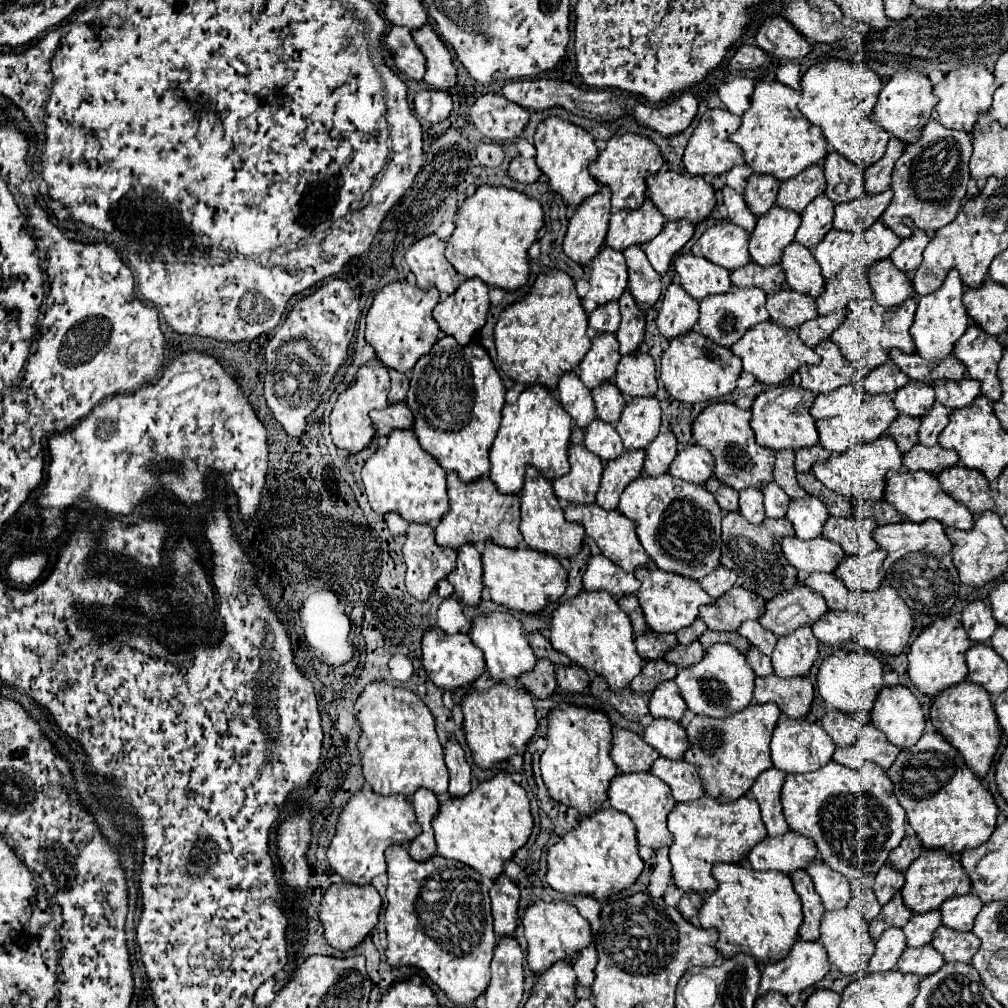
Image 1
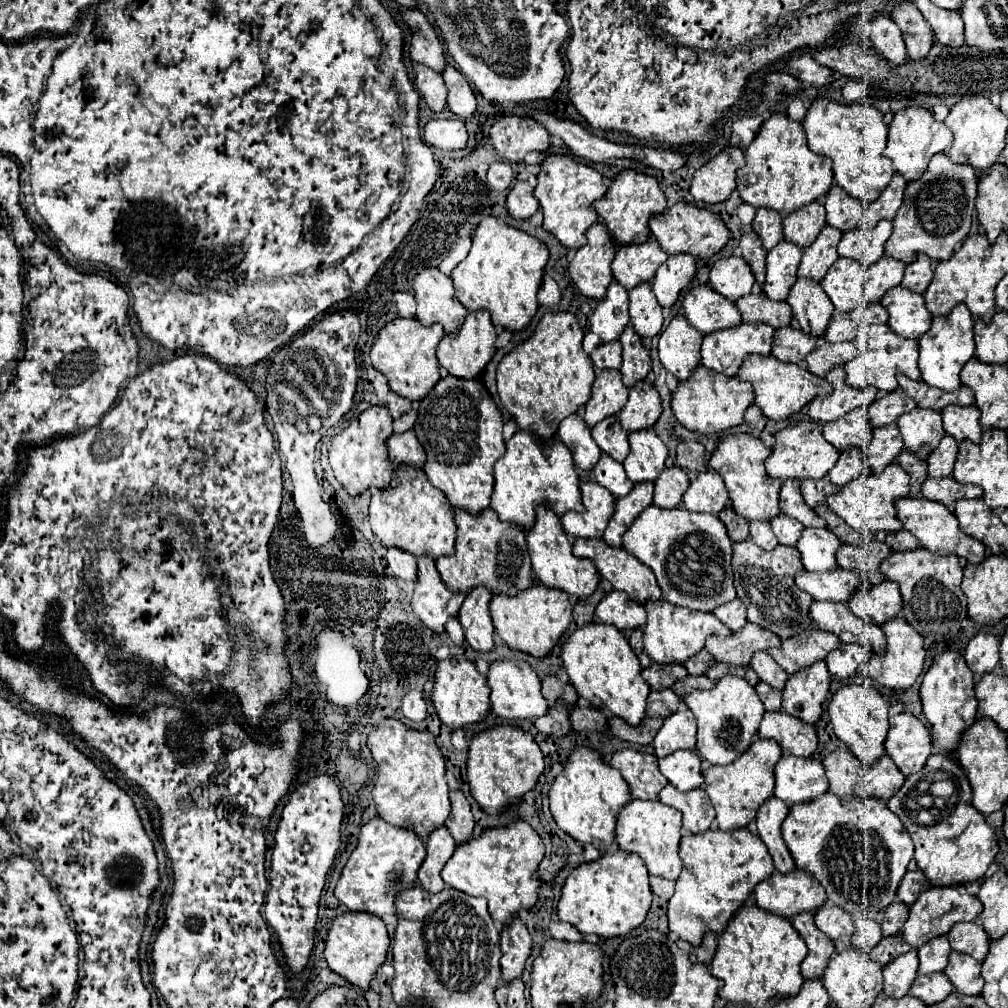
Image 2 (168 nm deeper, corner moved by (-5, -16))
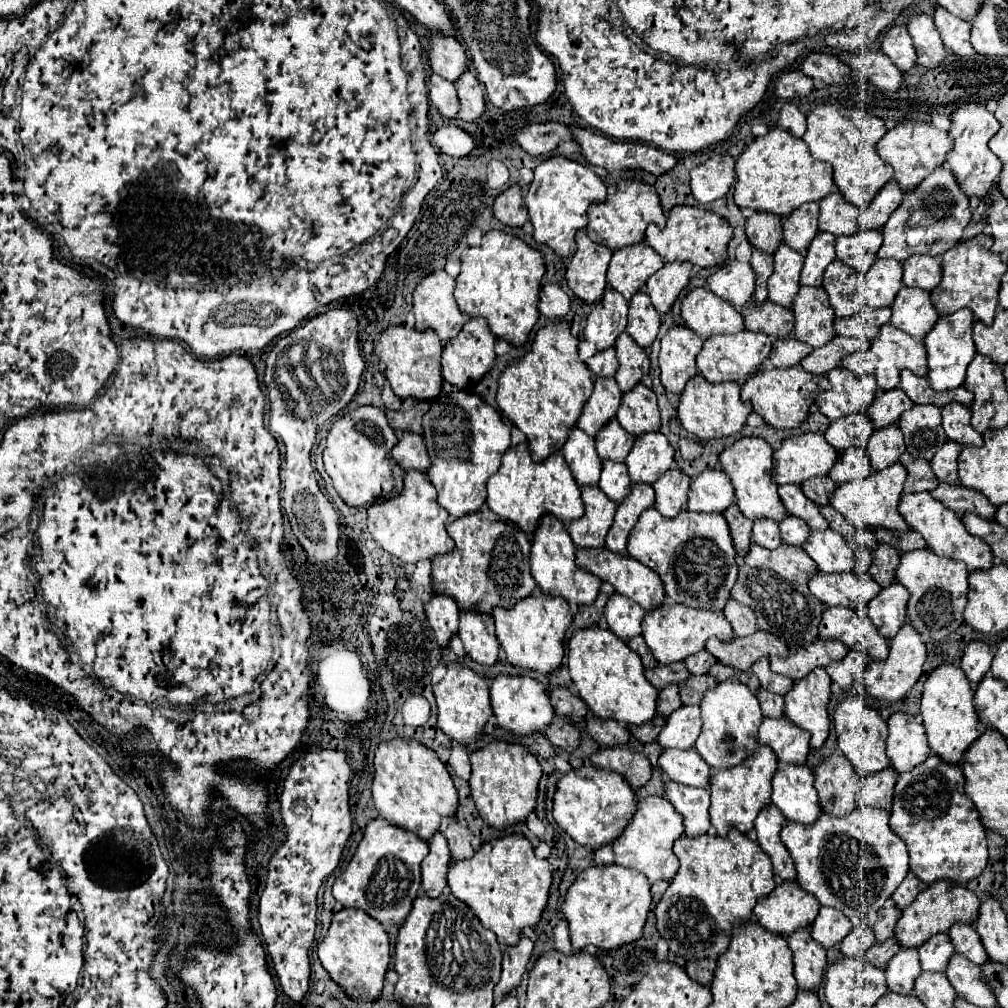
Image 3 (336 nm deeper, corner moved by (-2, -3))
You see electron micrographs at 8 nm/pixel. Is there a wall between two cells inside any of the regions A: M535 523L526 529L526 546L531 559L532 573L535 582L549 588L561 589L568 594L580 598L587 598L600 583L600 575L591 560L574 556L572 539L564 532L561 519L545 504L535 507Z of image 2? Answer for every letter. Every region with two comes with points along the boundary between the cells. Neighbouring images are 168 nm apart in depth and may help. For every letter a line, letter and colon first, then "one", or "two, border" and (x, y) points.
A: one

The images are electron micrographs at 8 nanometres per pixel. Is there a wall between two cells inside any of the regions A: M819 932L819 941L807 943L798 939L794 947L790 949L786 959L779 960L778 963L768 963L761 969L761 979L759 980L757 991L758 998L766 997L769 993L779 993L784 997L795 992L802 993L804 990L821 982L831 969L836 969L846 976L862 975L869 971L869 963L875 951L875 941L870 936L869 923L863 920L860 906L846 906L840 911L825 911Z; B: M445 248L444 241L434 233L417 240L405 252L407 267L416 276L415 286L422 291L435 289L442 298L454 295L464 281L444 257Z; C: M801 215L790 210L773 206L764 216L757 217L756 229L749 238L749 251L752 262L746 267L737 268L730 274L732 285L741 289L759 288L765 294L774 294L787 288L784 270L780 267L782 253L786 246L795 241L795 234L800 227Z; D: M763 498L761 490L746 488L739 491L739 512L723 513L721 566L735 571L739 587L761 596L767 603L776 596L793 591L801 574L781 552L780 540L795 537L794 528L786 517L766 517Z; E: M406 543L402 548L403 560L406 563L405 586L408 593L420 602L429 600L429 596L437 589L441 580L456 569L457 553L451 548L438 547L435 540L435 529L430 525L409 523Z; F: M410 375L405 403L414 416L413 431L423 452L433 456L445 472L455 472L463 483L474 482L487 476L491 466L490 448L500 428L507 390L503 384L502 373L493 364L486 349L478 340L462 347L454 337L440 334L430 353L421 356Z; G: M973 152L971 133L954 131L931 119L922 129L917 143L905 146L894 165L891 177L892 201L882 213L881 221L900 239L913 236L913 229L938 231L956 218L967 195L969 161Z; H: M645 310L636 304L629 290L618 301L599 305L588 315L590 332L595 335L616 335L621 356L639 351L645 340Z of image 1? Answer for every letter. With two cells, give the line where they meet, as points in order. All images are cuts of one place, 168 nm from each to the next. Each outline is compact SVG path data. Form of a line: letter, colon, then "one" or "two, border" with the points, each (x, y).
A: two, border (818, 942), (825, 951), (827, 961), (832, 968)
B: one
C: two, border (753, 261), (763, 266), (778, 264)
D: two, border (738, 513), (754, 524), (759, 524), (766, 518)
E: one
F: one
G: one
H: two, border (617, 301), (620, 321), (615, 333)

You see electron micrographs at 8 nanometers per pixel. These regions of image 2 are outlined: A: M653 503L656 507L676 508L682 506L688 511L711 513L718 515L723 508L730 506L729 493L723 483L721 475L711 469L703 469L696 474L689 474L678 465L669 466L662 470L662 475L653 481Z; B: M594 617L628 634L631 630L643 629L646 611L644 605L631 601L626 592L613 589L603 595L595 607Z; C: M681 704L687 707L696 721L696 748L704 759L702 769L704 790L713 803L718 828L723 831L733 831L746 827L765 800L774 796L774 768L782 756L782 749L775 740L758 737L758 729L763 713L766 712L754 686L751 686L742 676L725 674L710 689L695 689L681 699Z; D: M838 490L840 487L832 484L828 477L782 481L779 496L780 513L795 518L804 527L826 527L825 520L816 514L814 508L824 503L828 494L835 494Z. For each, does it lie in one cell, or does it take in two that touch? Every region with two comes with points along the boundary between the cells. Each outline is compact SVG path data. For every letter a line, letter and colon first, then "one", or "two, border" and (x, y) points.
A: two, border (691, 475), (688, 485), (682, 494), (680, 504)
B: one
C: two, border (757, 736), (732, 761), (723, 764), (707, 764)
D: two, border (800, 481), (800, 494), (804, 501), (813, 508)

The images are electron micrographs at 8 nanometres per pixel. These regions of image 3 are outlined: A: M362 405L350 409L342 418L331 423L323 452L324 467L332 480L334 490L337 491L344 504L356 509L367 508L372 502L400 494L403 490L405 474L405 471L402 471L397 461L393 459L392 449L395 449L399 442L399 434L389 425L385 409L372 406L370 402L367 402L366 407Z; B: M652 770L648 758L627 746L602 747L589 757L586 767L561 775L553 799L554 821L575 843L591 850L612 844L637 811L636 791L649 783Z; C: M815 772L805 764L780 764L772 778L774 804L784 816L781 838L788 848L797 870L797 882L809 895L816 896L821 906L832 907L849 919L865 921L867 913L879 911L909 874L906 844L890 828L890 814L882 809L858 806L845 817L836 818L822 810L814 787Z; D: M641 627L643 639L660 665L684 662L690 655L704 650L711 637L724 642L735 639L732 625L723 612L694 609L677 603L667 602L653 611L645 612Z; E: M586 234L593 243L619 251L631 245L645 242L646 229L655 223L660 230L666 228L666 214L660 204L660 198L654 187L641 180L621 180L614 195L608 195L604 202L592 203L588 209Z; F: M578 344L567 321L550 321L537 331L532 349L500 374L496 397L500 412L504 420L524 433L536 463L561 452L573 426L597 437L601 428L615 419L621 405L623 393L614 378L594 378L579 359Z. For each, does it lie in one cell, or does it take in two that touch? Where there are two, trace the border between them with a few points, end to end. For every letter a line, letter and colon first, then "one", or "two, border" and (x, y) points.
A: one
B: two, border (588, 763), (598, 768), (617, 772), (636, 790)
C: two, border (821, 809), (817, 819), (810, 825), (803, 825), (799, 822), (785, 822)
D: one
E: one
F: two, border (594, 378), (592, 380), (592, 392), (583, 404), (577, 418), (577, 425)

